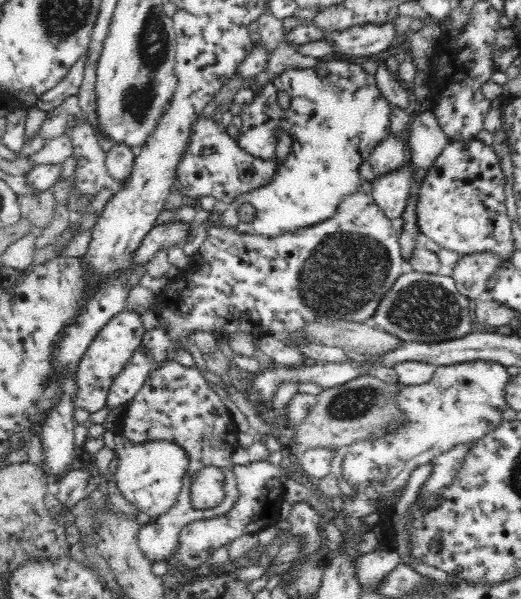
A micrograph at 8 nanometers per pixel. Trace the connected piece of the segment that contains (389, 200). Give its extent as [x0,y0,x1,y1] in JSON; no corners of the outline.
[372,162,419,219]

